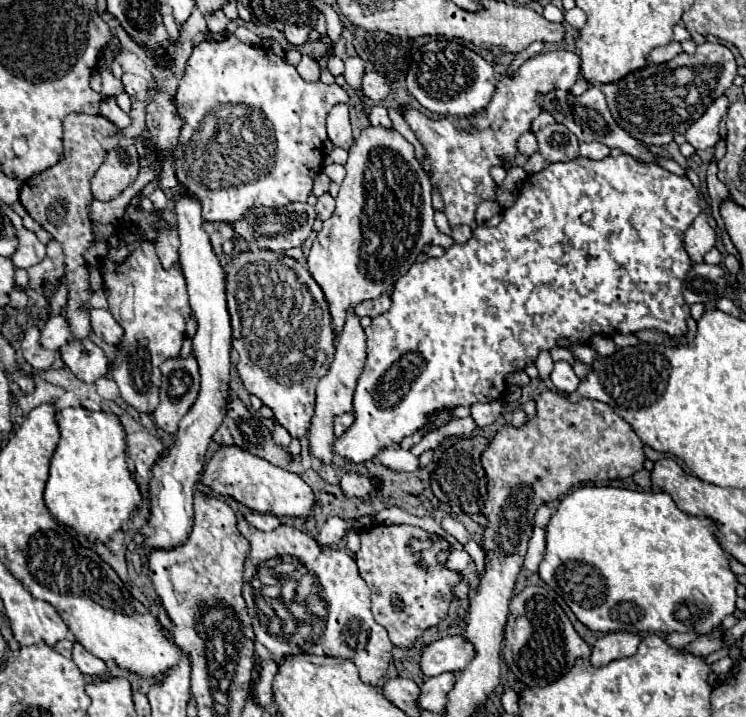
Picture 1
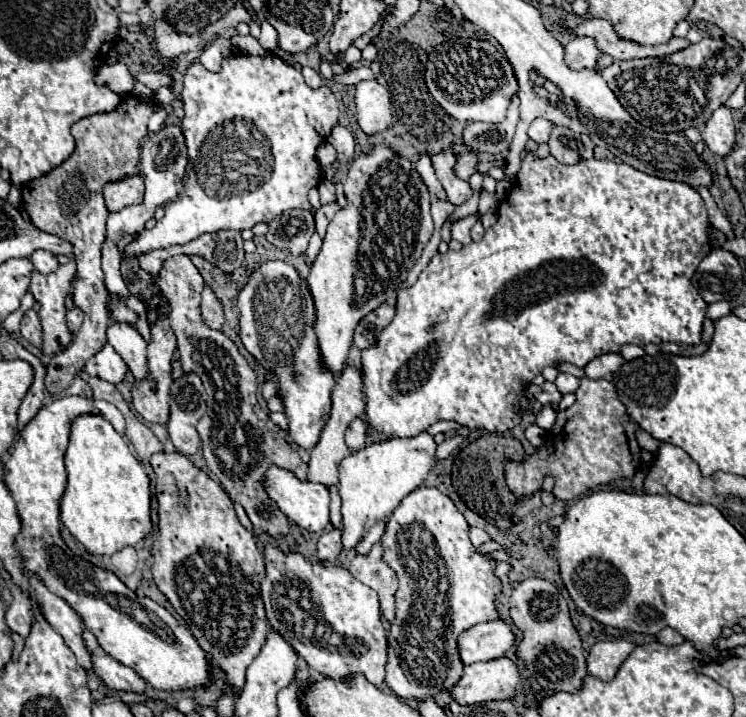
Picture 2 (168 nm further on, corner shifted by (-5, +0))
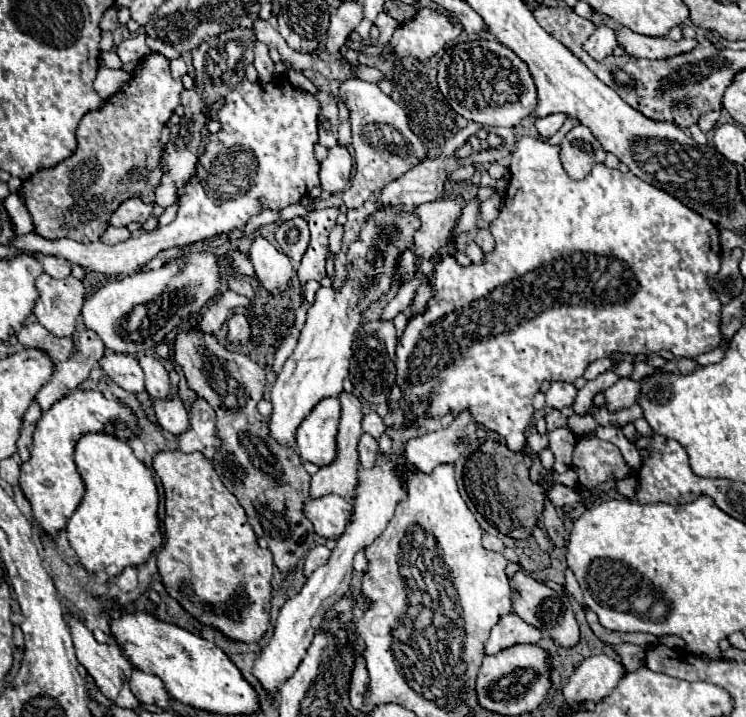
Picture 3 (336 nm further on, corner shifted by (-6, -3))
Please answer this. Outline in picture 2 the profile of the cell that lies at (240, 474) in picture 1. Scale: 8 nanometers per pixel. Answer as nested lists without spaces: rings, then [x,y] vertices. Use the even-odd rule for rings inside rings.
[[[269,466],[263,476],[263,486],[267,496],[279,506],[279,510],[297,526],[309,532],[323,532],[329,522],[329,490],[323,484],[315,484],[309,480],[299,480],[297,476],[289,474],[289,470],[279,466]]]

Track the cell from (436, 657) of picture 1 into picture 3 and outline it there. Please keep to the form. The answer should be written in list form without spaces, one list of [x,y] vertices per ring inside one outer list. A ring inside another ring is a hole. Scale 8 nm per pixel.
[[[508,613],[500,617],[500,621],[494,625],[490,639],[486,643],[486,653],[494,655],[502,649],[508,649],[518,643],[538,643],[542,639],[540,629],[532,627],[530,623],[522,621],[516,613]]]

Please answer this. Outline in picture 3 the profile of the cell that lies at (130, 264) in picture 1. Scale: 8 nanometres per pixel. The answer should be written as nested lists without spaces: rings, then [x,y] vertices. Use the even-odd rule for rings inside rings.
[[[170,371],[170,381],[174,385],[174,397],[170,401],[154,399],[154,411],[156,411],[158,423],[162,429],[170,431],[172,435],[182,435],[182,433],[186,433],[186,429],[190,429],[190,417],[176,393],[176,389],[178,389],[178,373],[176,371]]]

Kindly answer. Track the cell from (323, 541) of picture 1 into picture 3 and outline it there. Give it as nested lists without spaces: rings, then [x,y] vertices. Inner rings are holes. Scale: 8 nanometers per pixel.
[[[314,545],[308,551],[306,559],[304,559],[304,575],[308,577],[314,569],[318,569],[320,565],[324,565],[328,561],[328,557],[330,557],[330,549],[326,545]]]

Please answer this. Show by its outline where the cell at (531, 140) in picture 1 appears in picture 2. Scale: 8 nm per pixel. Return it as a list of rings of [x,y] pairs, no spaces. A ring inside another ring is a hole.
[[[537,118],[531,126],[529,126],[529,138],[533,140],[533,142],[537,142],[537,144],[545,144],[547,142],[547,138],[549,138],[549,134],[551,134],[551,128],[553,128],[553,124],[549,122],[549,120],[543,120],[543,118]]]

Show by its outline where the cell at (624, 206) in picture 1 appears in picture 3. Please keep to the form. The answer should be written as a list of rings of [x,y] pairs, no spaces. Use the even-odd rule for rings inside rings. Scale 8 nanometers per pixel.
[[[520,137],[516,141],[516,149],[510,161],[512,179],[506,189],[504,207],[498,217],[490,223],[490,231],[496,239],[496,247],[490,255],[486,255],[486,263],[460,267],[454,257],[444,257],[436,269],[434,285],[438,295],[428,303],[428,311],[424,315],[410,317],[406,331],[396,347],[396,383],[402,385],[404,397],[394,409],[406,409],[414,399],[432,397],[432,403],[426,411],[428,417],[444,417],[448,411],[454,415],[462,411],[470,411],[472,417],[490,431],[496,431],[508,443],[510,451],[522,451],[526,447],[526,427],[534,417],[532,399],[542,385],[542,381],[570,381],[582,377],[586,365],[596,359],[602,359],[614,351],[622,353],[658,353],[660,349],[672,351],[676,357],[698,357],[716,349],[722,341],[720,335],[720,309],[722,303],[718,295],[710,289],[708,279],[720,269],[720,241],[718,229],[698,213],[684,207],[676,197],[652,187],[650,183],[638,179],[634,173],[622,173],[618,169],[608,169],[606,165],[594,165],[590,175],[582,181],[572,181],[560,163],[560,147],[550,145],[546,139]]]

